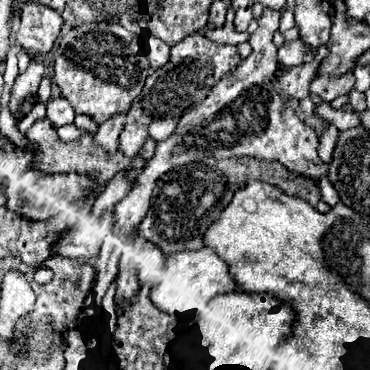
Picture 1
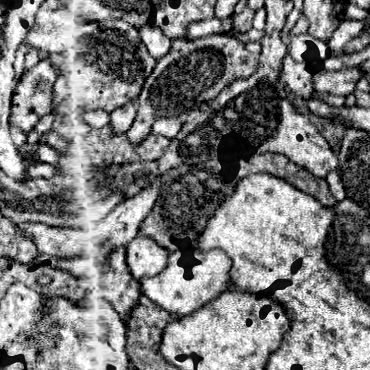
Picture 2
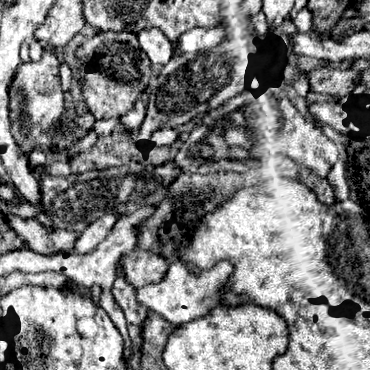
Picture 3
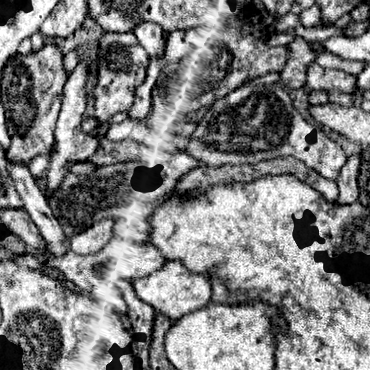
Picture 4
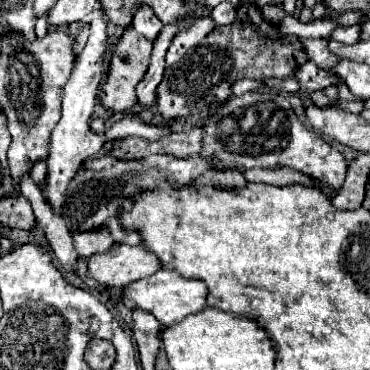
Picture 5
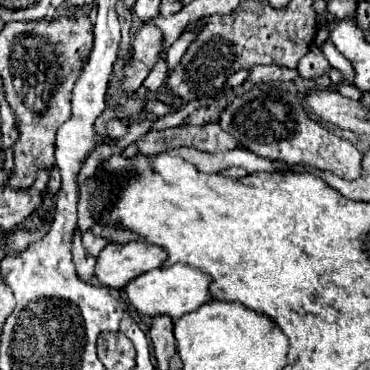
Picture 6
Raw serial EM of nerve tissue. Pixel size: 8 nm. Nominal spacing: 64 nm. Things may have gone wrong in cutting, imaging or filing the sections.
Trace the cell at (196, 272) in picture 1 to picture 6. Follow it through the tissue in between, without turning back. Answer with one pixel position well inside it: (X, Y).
(173, 292)

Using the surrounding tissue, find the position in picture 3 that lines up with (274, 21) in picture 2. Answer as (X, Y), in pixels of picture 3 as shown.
(273, 21)

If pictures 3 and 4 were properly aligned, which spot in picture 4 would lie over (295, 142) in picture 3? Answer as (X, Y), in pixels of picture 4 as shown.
(298, 142)

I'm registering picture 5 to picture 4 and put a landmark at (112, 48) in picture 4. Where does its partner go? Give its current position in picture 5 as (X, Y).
(113, 44)

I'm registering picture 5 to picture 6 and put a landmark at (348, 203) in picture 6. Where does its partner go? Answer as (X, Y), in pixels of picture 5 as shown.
(339, 215)

